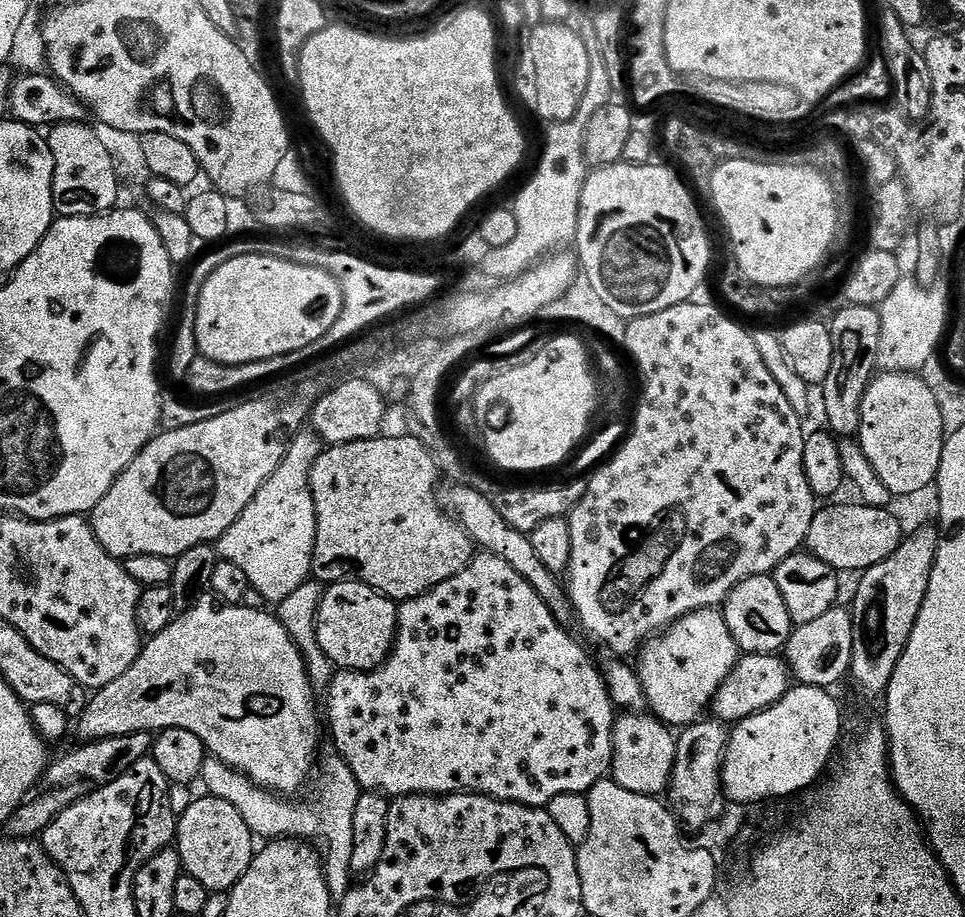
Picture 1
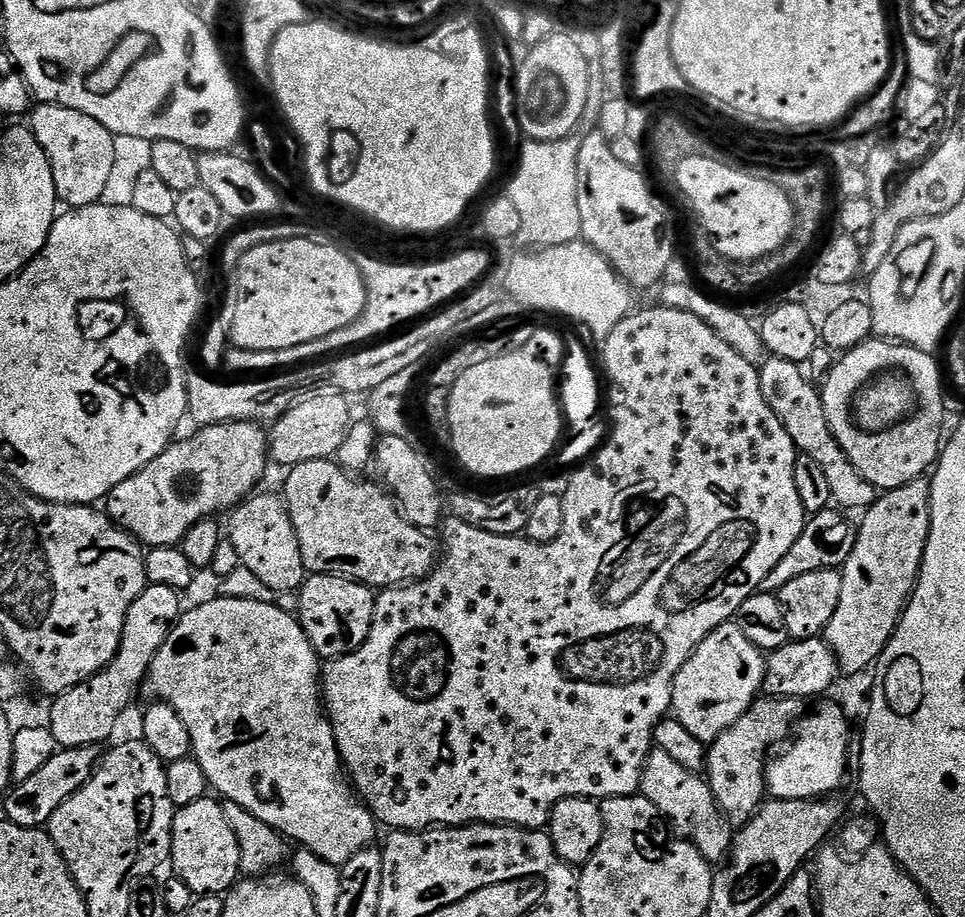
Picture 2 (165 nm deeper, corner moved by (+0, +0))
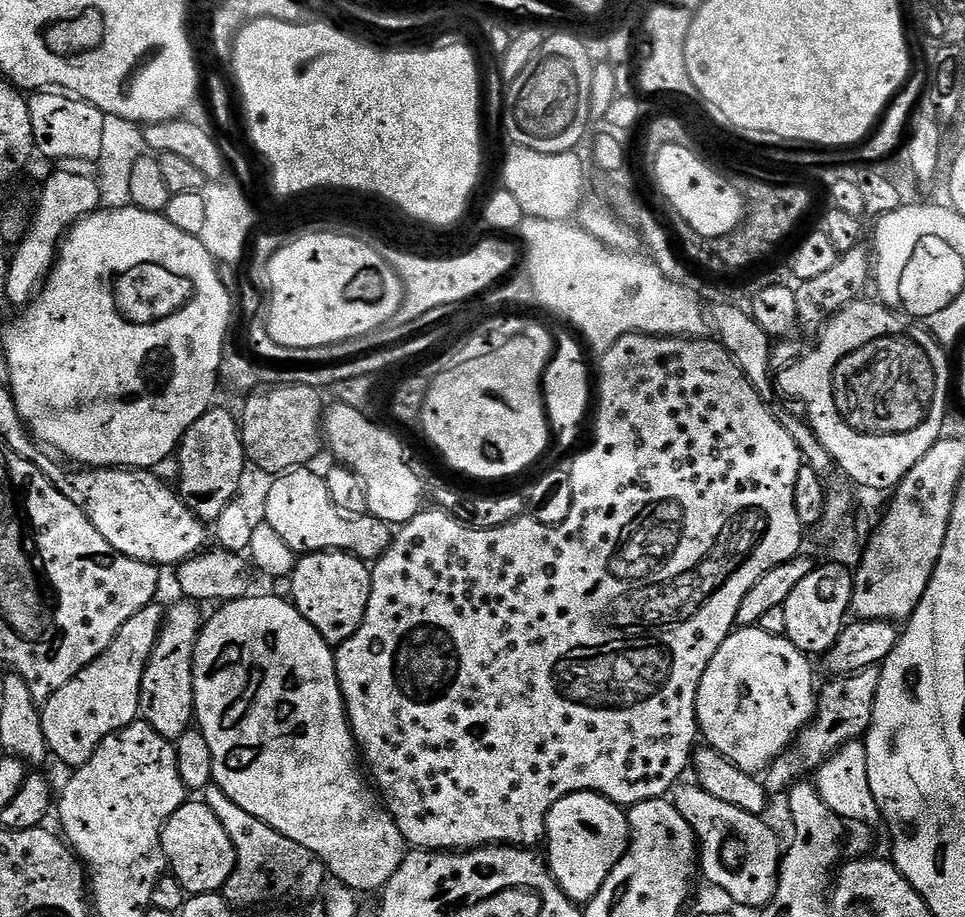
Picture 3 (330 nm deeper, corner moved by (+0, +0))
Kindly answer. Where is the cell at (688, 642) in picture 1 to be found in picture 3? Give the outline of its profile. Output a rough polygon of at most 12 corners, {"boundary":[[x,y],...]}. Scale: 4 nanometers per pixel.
{"boundary":[[736,628],[698,686],[707,747],[763,774],[816,711],[787,636]]}

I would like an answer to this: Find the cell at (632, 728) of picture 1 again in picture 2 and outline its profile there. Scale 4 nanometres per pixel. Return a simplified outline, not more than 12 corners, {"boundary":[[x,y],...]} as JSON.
{"boundary":[[653,750],[640,792],[709,864],[734,828],[707,779]]}

